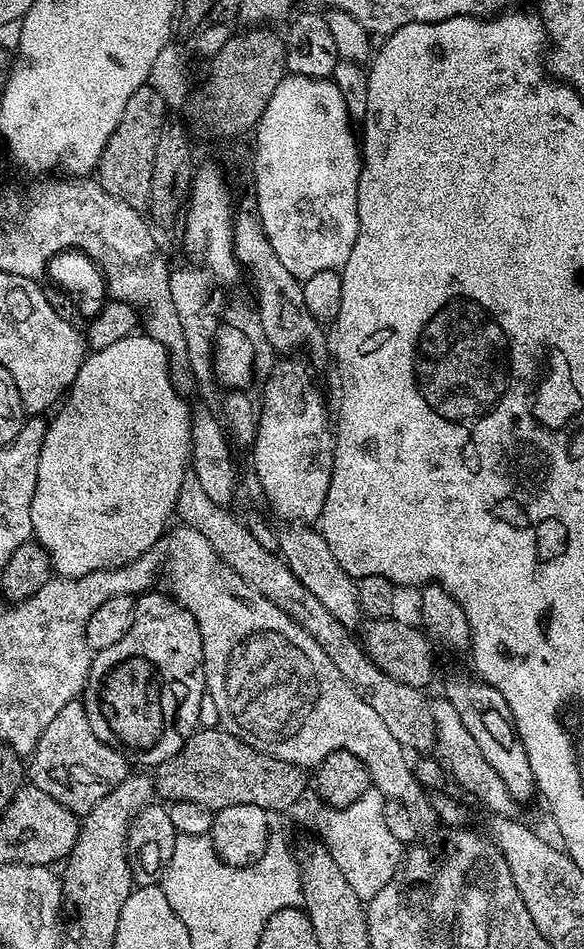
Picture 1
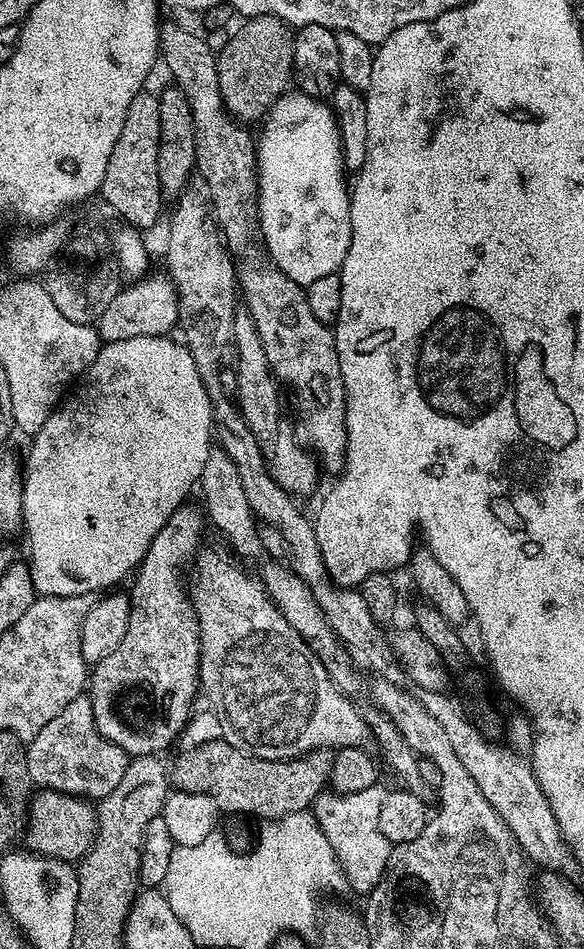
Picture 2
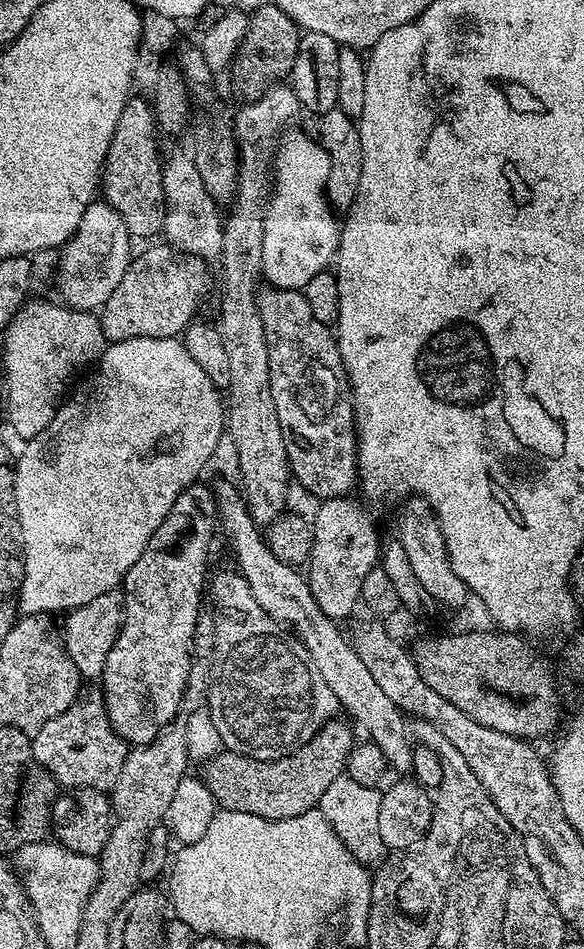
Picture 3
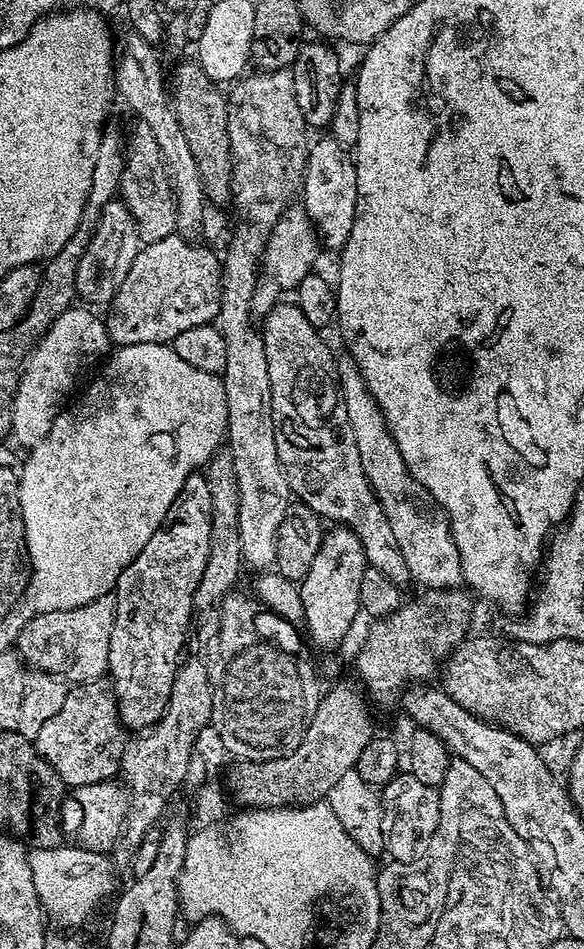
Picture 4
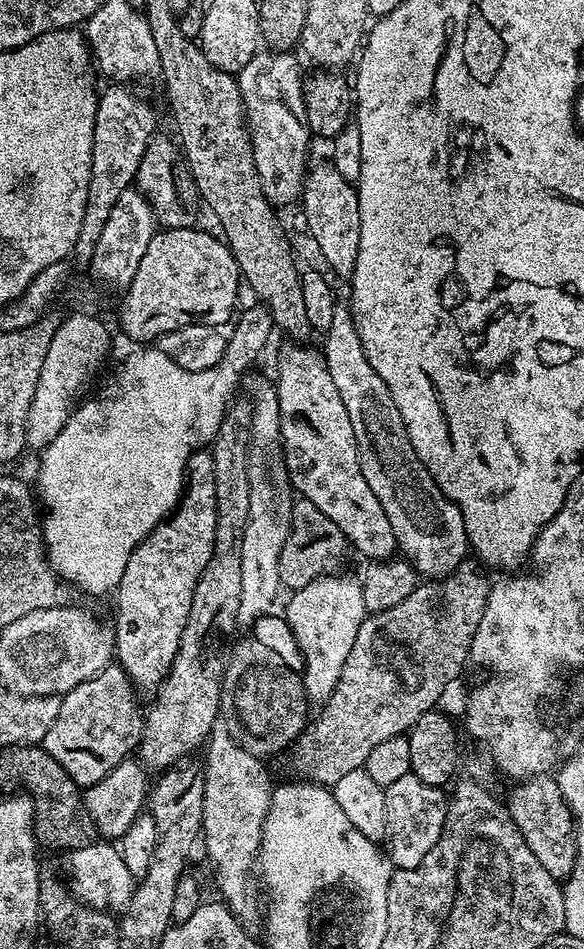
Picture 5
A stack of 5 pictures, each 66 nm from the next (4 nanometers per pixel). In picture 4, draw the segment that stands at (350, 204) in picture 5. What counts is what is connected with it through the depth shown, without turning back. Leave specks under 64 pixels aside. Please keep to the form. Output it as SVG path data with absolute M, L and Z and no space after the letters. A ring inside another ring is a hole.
M325 136L311 145L311 157L304 172L302 185L303 207L318 231L323 247L343 249L351 236L357 214L358 182L356 163L331 136Z

